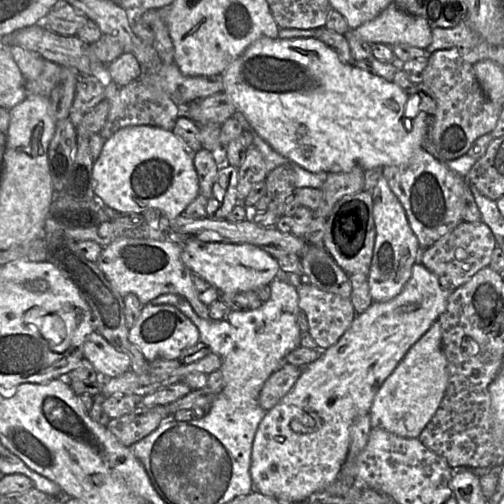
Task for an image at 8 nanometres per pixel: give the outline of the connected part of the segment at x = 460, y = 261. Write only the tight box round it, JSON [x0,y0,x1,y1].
[419,222,496,292]

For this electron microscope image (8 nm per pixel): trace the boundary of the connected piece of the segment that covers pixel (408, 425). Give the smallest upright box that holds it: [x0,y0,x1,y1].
[368,320,447,438]

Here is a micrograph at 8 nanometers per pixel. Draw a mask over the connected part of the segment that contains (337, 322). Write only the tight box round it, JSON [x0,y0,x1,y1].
[297,281,356,351]

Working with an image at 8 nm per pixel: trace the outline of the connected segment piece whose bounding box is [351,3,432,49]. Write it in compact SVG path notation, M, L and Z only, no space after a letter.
M394 3L374 19L351 30L351 34L371 44L402 43L421 49L426 49L432 41L432 28L428 22L407 14Z

